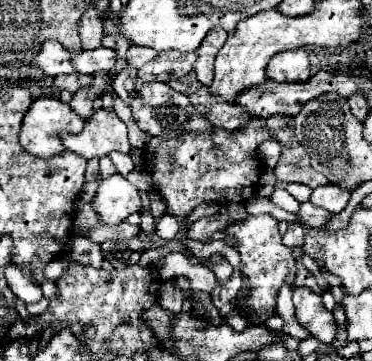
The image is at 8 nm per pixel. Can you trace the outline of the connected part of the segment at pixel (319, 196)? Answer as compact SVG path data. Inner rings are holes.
M327 184L327 186L315 188L315 190L311 192L309 202L311 202L313 206L319 206L319 208L331 212L331 214L337 214L337 212L341 212L341 210L347 206L349 196L351 196L351 194L349 194L347 190L339 190L337 186Z

